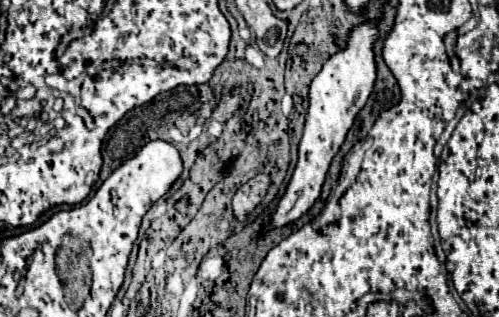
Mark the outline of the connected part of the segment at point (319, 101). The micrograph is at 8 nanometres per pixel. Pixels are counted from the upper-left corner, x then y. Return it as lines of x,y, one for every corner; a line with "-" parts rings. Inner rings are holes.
368,20
354,28
350,28
346,38
346,48
336,52
326,60
318,76
310,84
310,106
306,114
304,134
298,146
298,164
294,174
286,186
284,196
278,200
276,210
272,212
268,224
264,224
264,232
274,228
282,228
300,216
304,216
320,196
326,172
330,168
332,158
340,150
346,132
352,128
356,114
364,108
368,96
372,94
376,82
376,60
374,60
374,42
380,36
378,30
380,20

